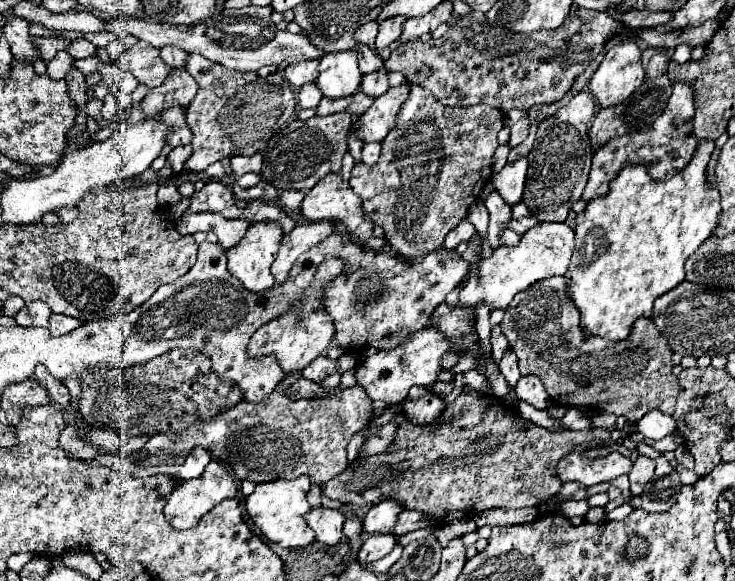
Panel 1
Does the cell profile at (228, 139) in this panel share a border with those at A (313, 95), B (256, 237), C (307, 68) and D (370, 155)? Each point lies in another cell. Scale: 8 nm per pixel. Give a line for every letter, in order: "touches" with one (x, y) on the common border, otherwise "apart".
A: touches (296, 99)
B: apart
C: touches (289, 82)
D: apart

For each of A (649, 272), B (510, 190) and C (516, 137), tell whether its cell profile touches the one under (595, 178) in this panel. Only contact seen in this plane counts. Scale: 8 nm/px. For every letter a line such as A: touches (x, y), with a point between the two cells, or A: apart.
A: touches (648, 173)
B: apart
C: apart

